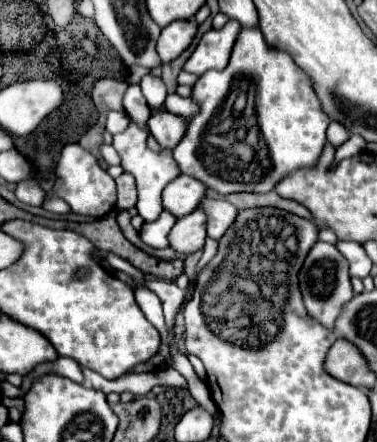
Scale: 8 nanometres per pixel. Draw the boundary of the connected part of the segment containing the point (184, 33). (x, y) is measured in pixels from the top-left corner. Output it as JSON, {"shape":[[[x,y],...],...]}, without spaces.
{"shape":[[[179,20],[171,22],[167,28],[161,30],[161,36],[157,40],[157,54],[161,62],[171,62],[175,60],[183,50],[189,48],[197,32],[197,24],[189,20]]]}

